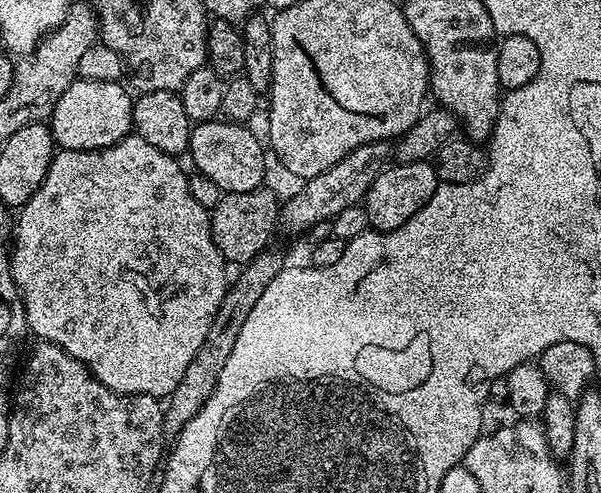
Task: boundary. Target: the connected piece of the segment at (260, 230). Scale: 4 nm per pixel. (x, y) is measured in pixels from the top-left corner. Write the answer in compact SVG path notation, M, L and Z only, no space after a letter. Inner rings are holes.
M260 185L258 187L255 187L251 191L246 191L245 193L237 193L236 195L230 193L224 194L222 198L220 198L218 205L216 205L216 207L210 208L209 214L211 216L211 232L213 233L213 241L217 245L217 249L219 250L219 252L222 253L224 260L226 260L226 262L231 265L234 265L234 263L236 263L236 265L242 265L248 263L248 261L253 257L257 257L257 253L268 250L270 243L267 242L270 241L271 234L274 233L275 227L277 231L277 224L281 219L281 199L278 199L278 197L275 196L269 188L267 188L267 185Z

